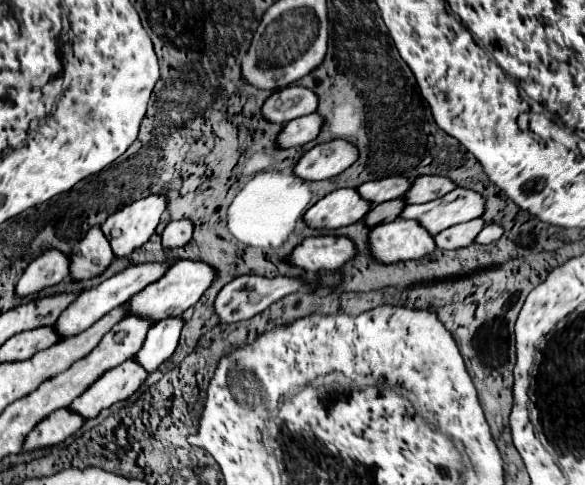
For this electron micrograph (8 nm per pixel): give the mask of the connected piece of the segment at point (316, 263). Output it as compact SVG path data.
M311 237L301 241L289 255L287 261L307 273L339 269L355 253L353 243L347 237Z

